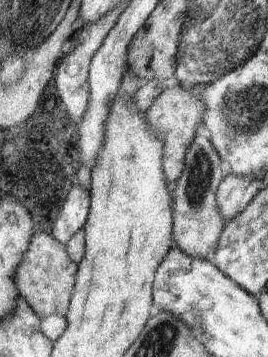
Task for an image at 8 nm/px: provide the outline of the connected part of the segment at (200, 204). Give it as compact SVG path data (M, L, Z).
M195 134L192 142L187 146L183 165L180 176L170 187L172 244L176 245L186 256L212 263L213 258L208 260L206 252L214 250L224 224L216 204L215 192L218 183L229 172L228 166L218 156L210 141L198 134Z

